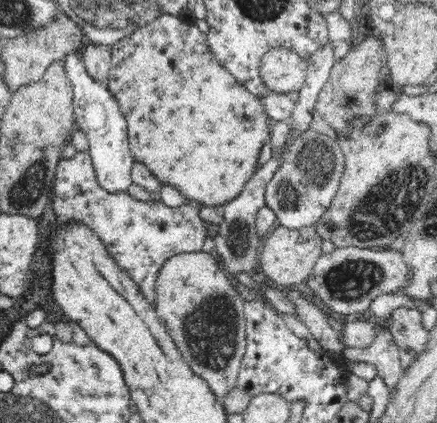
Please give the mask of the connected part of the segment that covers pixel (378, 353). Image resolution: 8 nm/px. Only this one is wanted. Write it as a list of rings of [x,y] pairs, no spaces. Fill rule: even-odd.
[[[381,328],[376,332],[373,343],[365,351],[343,351],[341,357],[355,362],[367,362],[375,365],[378,376],[384,381],[393,395],[397,384],[404,374],[399,361],[399,348],[393,342],[392,332]]]

